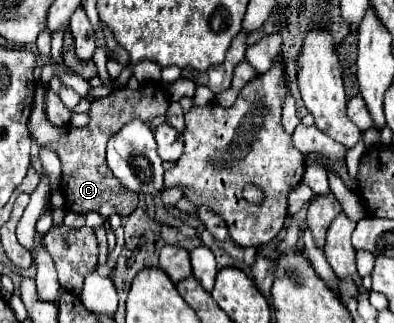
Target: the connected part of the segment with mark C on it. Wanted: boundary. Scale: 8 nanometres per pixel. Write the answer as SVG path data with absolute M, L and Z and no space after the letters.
M38 85L36 95L34 95L32 113L28 119L28 131L40 147L54 151L62 161L62 193L66 197L64 201L66 209L76 211L76 213L94 211L106 219L114 213L128 217L138 207L138 195L126 189L124 185L120 185L118 179L110 173L110 167L106 165L106 143L114 133L118 133L122 125L130 121L138 119L138 121L148 123L154 117L164 115L170 105L166 89L158 85L144 85L144 89L138 89L138 91L132 91L128 87L114 89L110 95L100 97L92 103L90 123L84 129L76 129L72 125L54 127L46 117L44 99L46 99L46 87Z

